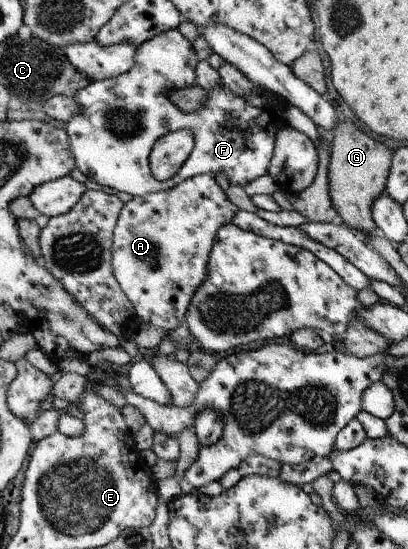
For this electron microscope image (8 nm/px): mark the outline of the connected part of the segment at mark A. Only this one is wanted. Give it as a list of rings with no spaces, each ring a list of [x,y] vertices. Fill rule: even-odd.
[[[206,173],[191,176],[172,189],[132,197],[121,206],[113,228],[111,269],[140,322],[168,332],[184,320],[191,296],[206,279],[215,232],[218,227],[230,223],[236,211],[237,206],[228,200],[214,176]]]

